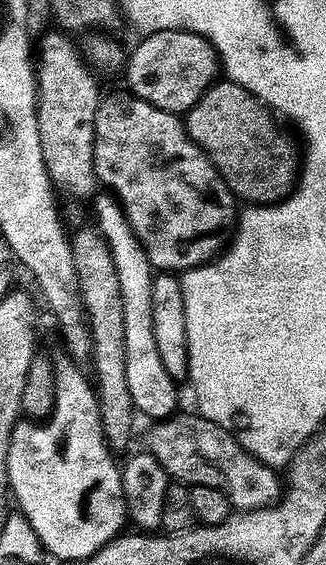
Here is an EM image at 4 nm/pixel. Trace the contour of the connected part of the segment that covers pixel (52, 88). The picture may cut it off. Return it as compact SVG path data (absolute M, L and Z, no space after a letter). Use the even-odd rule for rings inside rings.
M45 31L38 40L38 138L42 142L42 158L53 185L63 195L65 192L76 200L84 200L98 188L94 170L94 118L102 91L96 81L97 73L81 46L79 48L72 41L75 39L67 31L52 31Z

